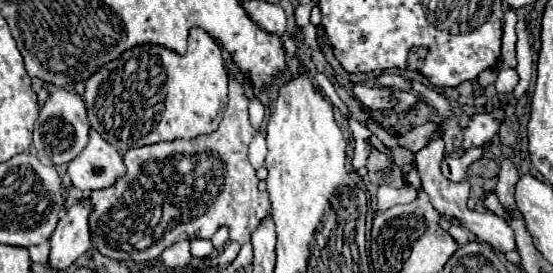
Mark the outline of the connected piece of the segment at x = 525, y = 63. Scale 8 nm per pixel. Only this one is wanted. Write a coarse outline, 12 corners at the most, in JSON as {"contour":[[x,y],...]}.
{"contour":[[524,21],[516,24],[516,71],[519,99],[530,85],[532,50]]}

